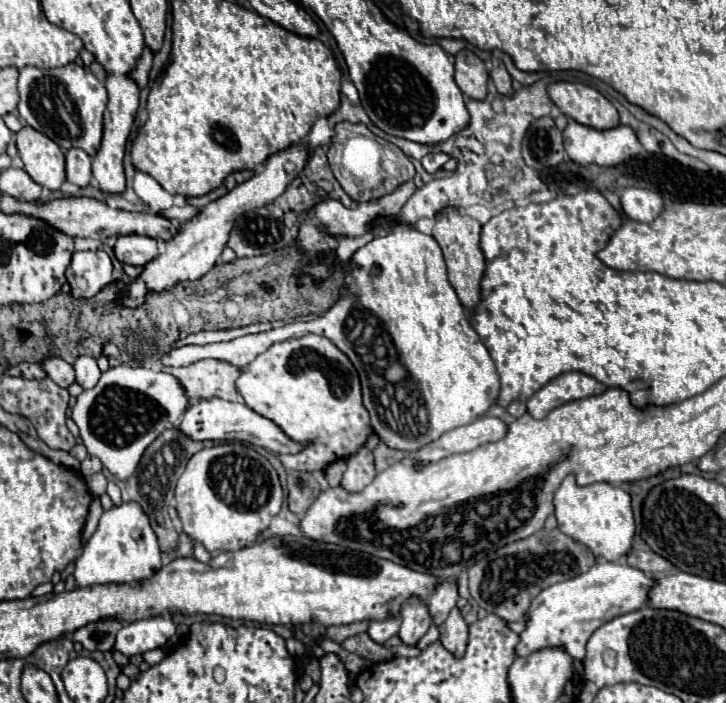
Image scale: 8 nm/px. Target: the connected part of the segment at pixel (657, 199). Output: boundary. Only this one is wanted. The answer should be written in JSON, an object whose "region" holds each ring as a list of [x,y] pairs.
{"region":[[[626,187],[620,191],[620,205],[628,219],[650,223],[660,215],[664,201],[656,191],[648,191],[642,187]]]}

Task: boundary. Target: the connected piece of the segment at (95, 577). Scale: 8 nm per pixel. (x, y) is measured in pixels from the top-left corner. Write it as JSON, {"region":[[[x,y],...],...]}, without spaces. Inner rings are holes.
{"region":[[[122,501],[106,509],[100,517],[98,529],[82,549],[82,555],[76,561],[76,585],[106,585],[106,583],[128,583],[148,579],[162,567],[160,545],[156,533],[152,531],[150,517],[142,511],[136,501]]]}

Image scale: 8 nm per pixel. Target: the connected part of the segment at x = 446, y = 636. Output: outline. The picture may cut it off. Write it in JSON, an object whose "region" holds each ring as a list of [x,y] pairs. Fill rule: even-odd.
{"region":[[[454,607],[448,615],[448,619],[440,625],[440,641],[448,651],[462,657],[466,651],[466,639],[468,639],[468,625],[466,625],[460,609]]]}

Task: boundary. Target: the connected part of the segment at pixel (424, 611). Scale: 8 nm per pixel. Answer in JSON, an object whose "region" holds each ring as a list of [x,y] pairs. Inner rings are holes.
{"region":[[[410,597],[402,609],[400,609],[400,617],[402,617],[402,627],[400,627],[400,639],[406,645],[414,645],[432,625],[430,613],[428,613],[428,605],[426,601],[418,599],[418,597]]]}

